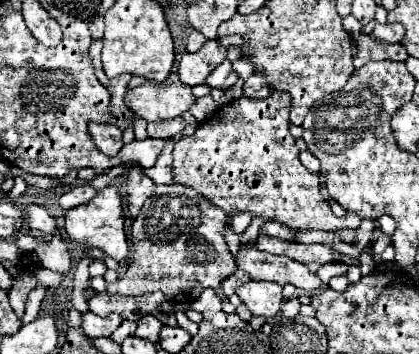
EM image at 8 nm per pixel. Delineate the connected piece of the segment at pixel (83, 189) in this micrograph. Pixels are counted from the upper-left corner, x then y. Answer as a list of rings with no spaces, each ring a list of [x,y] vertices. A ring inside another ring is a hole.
[[[78,184],[78,186],[72,186],[70,190],[66,190],[62,196],[60,196],[60,206],[64,208],[64,210],[68,210],[68,208],[74,208],[74,206],[78,206],[78,204],[82,204],[82,202],[88,202],[92,196],[96,194],[96,190],[92,188],[92,186],[88,186],[88,184]]]

